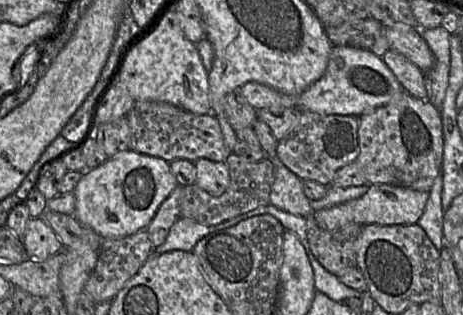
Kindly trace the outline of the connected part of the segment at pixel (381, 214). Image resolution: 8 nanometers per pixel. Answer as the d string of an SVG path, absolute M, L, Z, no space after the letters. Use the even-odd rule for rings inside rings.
M373 184L360 198L331 208L313 211L317 225L324 230L336 230L349 224L359 225L412 225L422 216L429 192L412 190L389 184Z

